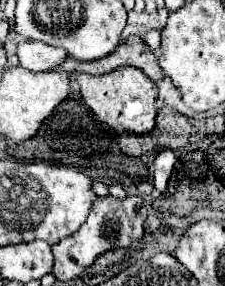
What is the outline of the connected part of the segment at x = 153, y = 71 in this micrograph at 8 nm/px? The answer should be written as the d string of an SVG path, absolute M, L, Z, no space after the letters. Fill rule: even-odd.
M127 37L127 41L121 41L117 45L117 49L103 59L89 61L89 63L67 59L67 63L61 63L59 69L67 71L67 73L79 71L79 73L89 73L89 75L103 75L103 73L109 73L109 71L121 67L121 65L133 65L133 67L141 69L153 81L161 79L161 69L157 65L157 57L141 41L141 37Z

